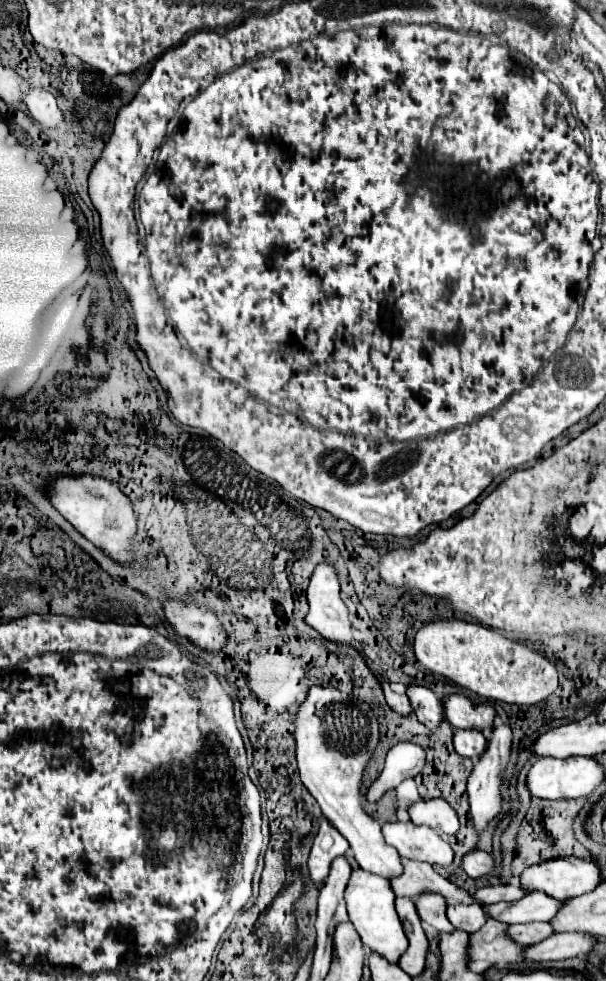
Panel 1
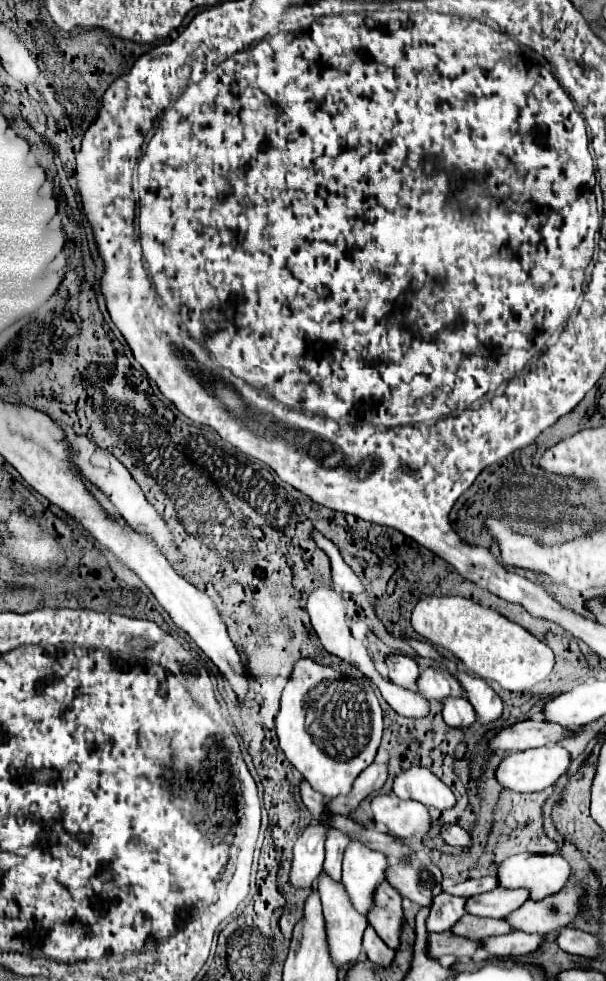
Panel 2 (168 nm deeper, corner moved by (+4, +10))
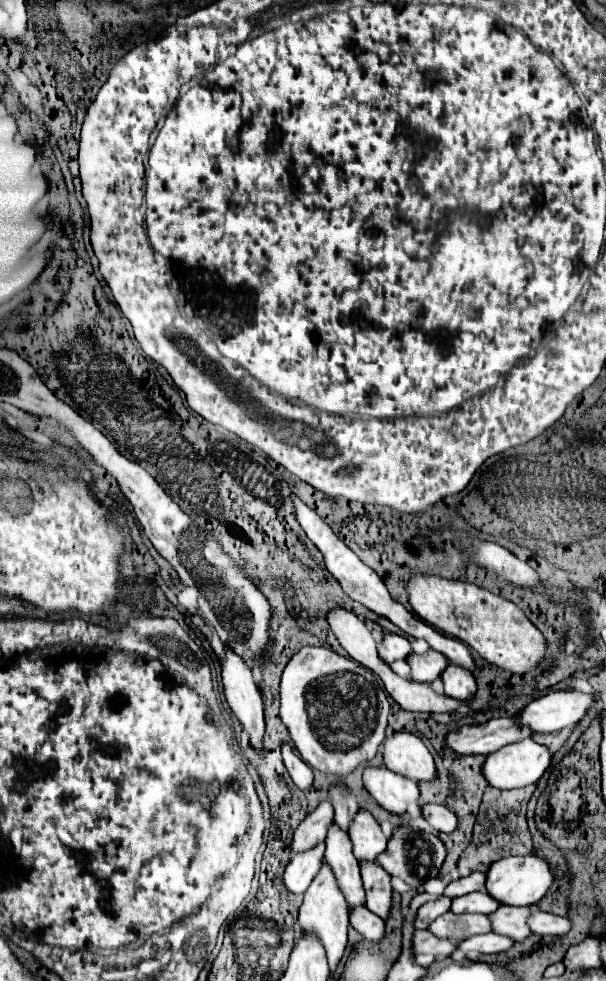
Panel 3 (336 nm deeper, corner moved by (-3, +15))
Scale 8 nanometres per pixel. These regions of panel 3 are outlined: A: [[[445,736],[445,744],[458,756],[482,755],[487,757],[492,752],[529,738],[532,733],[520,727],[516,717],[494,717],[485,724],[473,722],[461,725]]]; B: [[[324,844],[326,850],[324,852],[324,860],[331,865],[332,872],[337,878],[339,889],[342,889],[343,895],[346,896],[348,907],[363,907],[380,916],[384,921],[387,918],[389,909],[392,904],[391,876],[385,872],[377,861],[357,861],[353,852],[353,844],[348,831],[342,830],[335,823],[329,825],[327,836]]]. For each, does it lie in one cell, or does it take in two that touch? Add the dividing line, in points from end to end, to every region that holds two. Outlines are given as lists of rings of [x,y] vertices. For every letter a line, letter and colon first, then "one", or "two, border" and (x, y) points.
A: one
B: two, border (360, 861), (358, 865), (364, 891), (364, 905)

